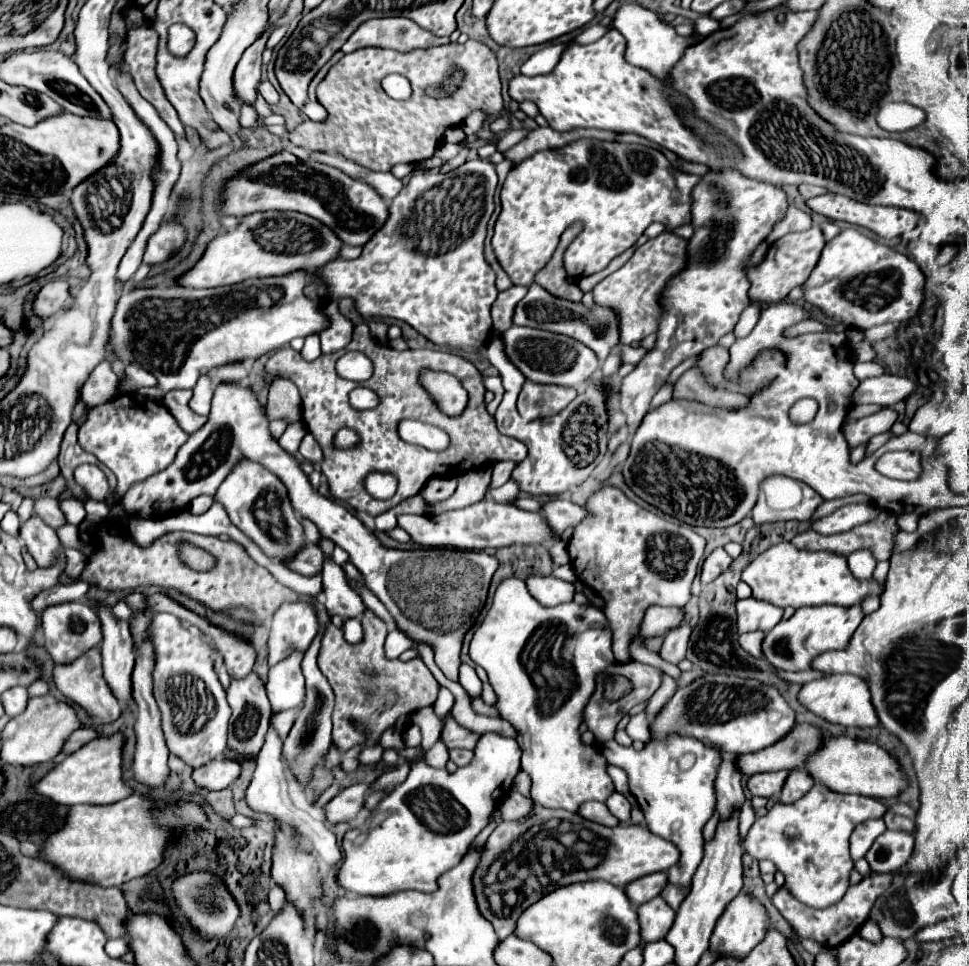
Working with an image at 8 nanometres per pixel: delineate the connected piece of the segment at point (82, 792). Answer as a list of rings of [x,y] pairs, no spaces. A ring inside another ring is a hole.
[[[112,735],[108,739],[92,739],[84,743],[78,751],[68,755],[62,763],[54,765],[40,781],[34,785],[34,793],[42,797],[50,797],[60,805],[110,805],[128,795],[132,789],[122,781],[120,775],[120,751],[122,751],[122,735]]]

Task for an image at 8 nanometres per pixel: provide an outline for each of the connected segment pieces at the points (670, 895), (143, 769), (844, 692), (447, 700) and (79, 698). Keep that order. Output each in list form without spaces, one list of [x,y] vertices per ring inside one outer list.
[[[666,883],[664,885],[664,889],[662,889],[662,899],[676,911],[678,909],[678,905],[682,903],[682,899],[686,897],[686,891],[688,891],[688,887],[678,887],[678,885],[674,885],[674,883]]]
[[[138,613],[136,619],[130,623],[130,631],[134,635],[134,641],[136,641],[136,649],[138,649],[138,657],[136,657],[136,667],[134,667],[134,673],[132,673],[132,695],[134,695],[134,701],[138,705],[138,715],[136,715],[136,725],[134,725],[134,731],[136,731],[136,751],[134,751],[134,763],[132,763],[132,769],[134,769],[134,779],[150,789],[160,789],[166,785],[168,781],[168,775],[170,775],[170,769],[168,769],[168,749],[166,749],[166,743],[164,743],[164,733],[162,733],[162,727],[160,727],[160,711],[158,711],[158,705],[154,701],[154,695],[152,695],[152,667],[154,667],[154,653],[152,653],[152,645],[150,641],[146,639],[146,627],[152,619],[152,613]]]
[[[826,675],[822,679],[810,681],[802,685],[798,693],[798,701],[808,711],[812,711],[814,715],[830,723],[840,723],[844,727],[876,727],[878,725],[878,717],[870,701],[868,685],[856,675]]]
[[[440,689],[440,693],[438,693],[438,699],[436,699],[436,703],[432,705],[432,709],[434,709],[434,713],[438,715],[438,717],[442,717],[442,715],[446,715],[450,709],[452,709],[452,705],[454,705],[454,695],[448,691],[448,689]]]
[[[98,647],[90,649],[88,653],[84,653],[82,657],[78,657],[78,661],[74,661],[70,665],[54,665],[52,681],[58,687],[58,691],[70,703],[74,703],[80,709],[84,709],[92,719],[100,719],[102,725],[114,723],[122,715],[120,703],[116,701],[116,697],[112,695],[112,691],[108,689],[106,681],[102,679],[102,663],[100,663],[100,651],[98,651]]]

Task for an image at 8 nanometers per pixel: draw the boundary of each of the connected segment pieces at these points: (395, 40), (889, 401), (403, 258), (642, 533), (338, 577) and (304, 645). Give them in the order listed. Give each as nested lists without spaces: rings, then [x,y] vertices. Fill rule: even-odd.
[[[390,17],[364,21],[344,43],[342,51],[352,53],[362,47],[390,47],[396,51],[412,51],[418,47],[434,47],[446,43],[450,43],[448,37],[436,37],[434,33],[418,27],[406,17]]]
[[[880,375],[874,379],[860,381],[854,393],[854,401],[892,407],[900,401],[906,401],[914,393],[916,393],[916,383],[912,379],[900,375]]]
[[[486,159],[466,161],[448,175],[416,171],[410,177],[408,185],[404,185],[404,189],[390,203],[386,223],[362,247],[362,255],[356,259],[336,257],[318,269],[318,273],[314,273],[314,281],[322,281],[328,291],[328,299],[322,301],[322,311],[330,317],[330,327],[322,329],[320,333],[322,353],[344,349],[352,337],[354,323],[346,319],[346,315],[338,309],[340,297],[352,297],[354,309],[364,321],[374,317],[400,319],[438,347],[470,347],[474,351],[480,351],[490,341],[490,307],[498,297],[498,289],[494,285],[496,273],[490,269],[488,261],[484,261],[486,225],[494,213],[496,181],[498,177],[494,165]]]
[[[602,487],[586,505],[592,517],[574,529],[568,555],[578,579],[604,599],[602,611],[612,627],[614,657],[618,663],[630,663],[629,647],[634,639],[640,639],[648,651],[660,653],[666,635],[642,637],[642,617],[650,605],[686,609],[706,541],[694,533],[693,526],[636,505],[616,487]]]
[[[321,537],[319,547],[328,557],[324,562],[324,583],[326,583],[326,609],[332,615],[342,617],[358,617],[364,611],[362,597],[348,585],[348,577],[342,567],[338,567],[332,561],[331,555],[334,550],[334,543]],[[348,607],[348,609],[346,609]]]
[[[304,601],[284,603],[272,619],[272,629],[268,637],[268,667],[294,653],[294,649],[304,653],[316,635],[318,621],[314,609]]]

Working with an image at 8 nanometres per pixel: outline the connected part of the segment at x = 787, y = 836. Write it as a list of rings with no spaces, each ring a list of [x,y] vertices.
[[[816,783],[802,799],[790,805],[774,803],[770,811],[764,817],[758,817],[754,825],[748,831],[748,837],[744,841],[744,849],[756,857],[758,861],[768,859],[774,863],[776,871],[784,875],[784,889],[794,895],[794,899],[802,901],[804,905],[810,905],[814,909],[830,907],[834,905],[840,897],[844,897],[848,889],[848,877],[854,867],[854,861],[848,851],[848,839],[852,829],[866,821],[866,819],[878,819],[886,813],[886,805],[880,803],[878,799],[864,797],[864,795],[842,795],[826,789],[824,785]]]

